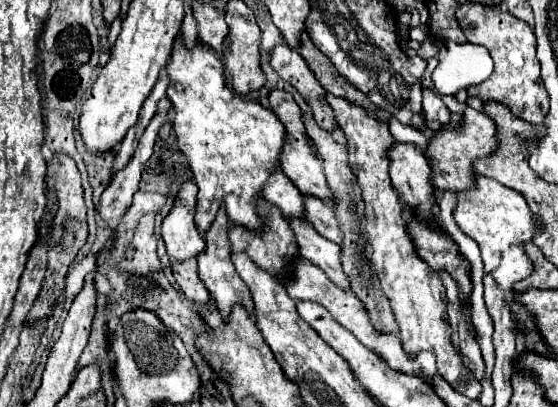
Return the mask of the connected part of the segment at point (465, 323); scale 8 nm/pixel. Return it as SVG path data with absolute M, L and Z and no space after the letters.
M440 271L440 277L446 287L446 297L448 297L448 321L452 325L452 343L462 353L466 367L470 367L470 371L480 381L484 377L484 361L482 361L482 353L476 341L474 325L472 325L470 303L460 299L458 285L448 271Z

